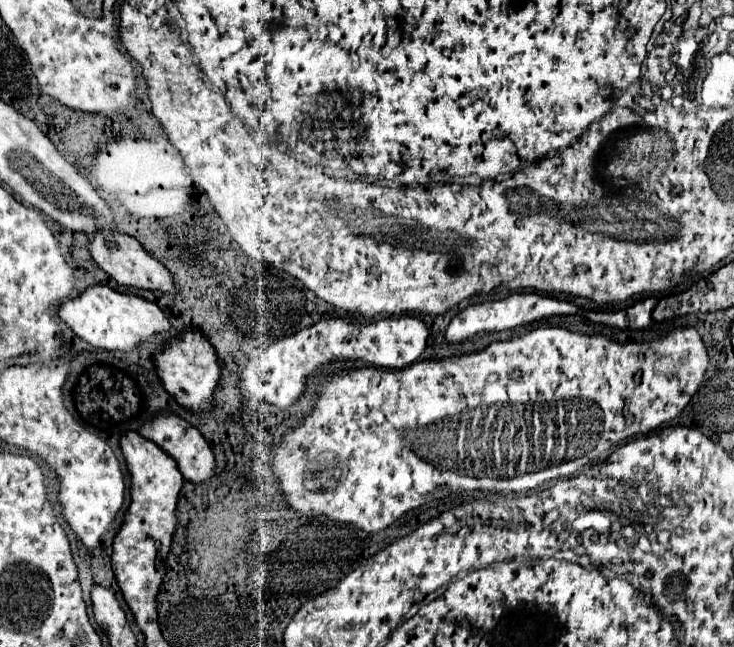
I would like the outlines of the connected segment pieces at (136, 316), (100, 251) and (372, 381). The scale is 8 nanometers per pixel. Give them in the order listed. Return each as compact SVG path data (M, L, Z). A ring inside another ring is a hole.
M106 285L86 289L80 297L60 305L60 319L86 343L104 351L132 351L140 343L148 341L158 333L172 331L170 317L160 311L156 303L150 303L136 295L118 293Z
M98 233L90 241L90 255L122 287L136 287L136 289L154 291L154 293L160 293L160 295L166 295L166 297L178 297L178 287L176 287L174 275L156 257L146 253L146 249L130 235L124 235L124 233ZM104 239L114 239L118 243L118 247L108 249L104 245Z
M538 327L522 337L512 337L508 341L494 341L484 351L472 353L472 355L450 357L442 361L422 361L422 363L414 363L412 367L396 369L396 371L362 367L352 373L342 373L322 387L314 413L308 415L294 431L288 431L286 437L268 451L268 461L272 465L272 471L280 479L280 487L286 493L286 503L290 509L302 515L326 515L330 519L336 519L342 523L354 523L370 533L376 533L386 529L392 521L396 521L400 515L408 513L410 509L416 509L424 505L426 501L434 499L436 493L442 489L450 489L450 491L488 489L488 491L504 491L504 493L506 491L522 493L522 491L530 491L540 485L546 485L552 479L572 477L592 459L616 447L620 441L634 435L650 433L658 429L660 425L664 425L666 421L678 417L682 409L690 403L694 393L698 391L700 383L704 381L706 367L708 367L708 353L694 327L676 329L670 335L658 341L652 341L652 345L638 345L638 347L620 345L600 335L588 337L588 335L572 333L562 327Z

